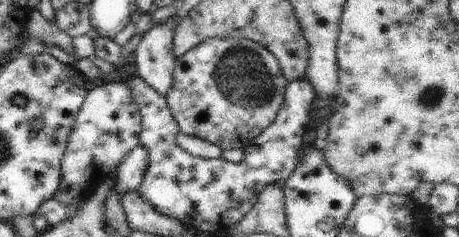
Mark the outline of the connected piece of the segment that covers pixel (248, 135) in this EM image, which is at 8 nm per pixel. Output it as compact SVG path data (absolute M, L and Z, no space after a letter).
M212 38L202 40L177 59L173 71L173 88L166 96L167 104L176 120L175 129L183 134L193 135L211 144L220 146L223 151L242 149L265 132L275 119L283 100L288 83L282 80L283 72L279 62L270 50L251 39Z

